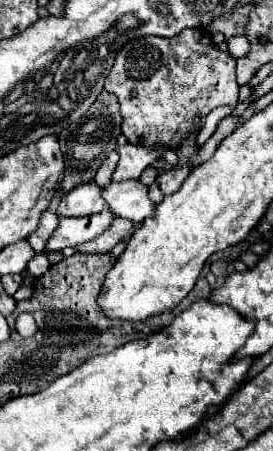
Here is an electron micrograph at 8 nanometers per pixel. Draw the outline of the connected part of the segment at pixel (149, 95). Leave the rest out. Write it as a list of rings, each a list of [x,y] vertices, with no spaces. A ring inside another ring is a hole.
[[[184,29],[184,33],[172,37],[172,39],[164,39],[164,37],[138,37],[128,41],[128,45],[124,45],[124,49],[120,49],[114,67],[110,69],[108,77],[106,77],[106,91],[114,93],[120,101],[120,109],[122,109],[122,133],[126,135],[126,139],[130,143],[138,143],[138,145],[156,145],[160,141],[164,143],[172,143],[172,147],[176,147],[178,143],[182,143],[182,139],[186,139],[186,135],[190,131],[194,131],[196,127],[200,127],[204,123],[204,117],[210,113],[210,109],[218,107],[218,105],[236,105],[238,103],[238,83],[236,83],[236,59],[230,57],[226,51],[220,51],[214,43],[210,33],[204,29]],[[196,115],[202,115],[200,121],[196,121]]]

